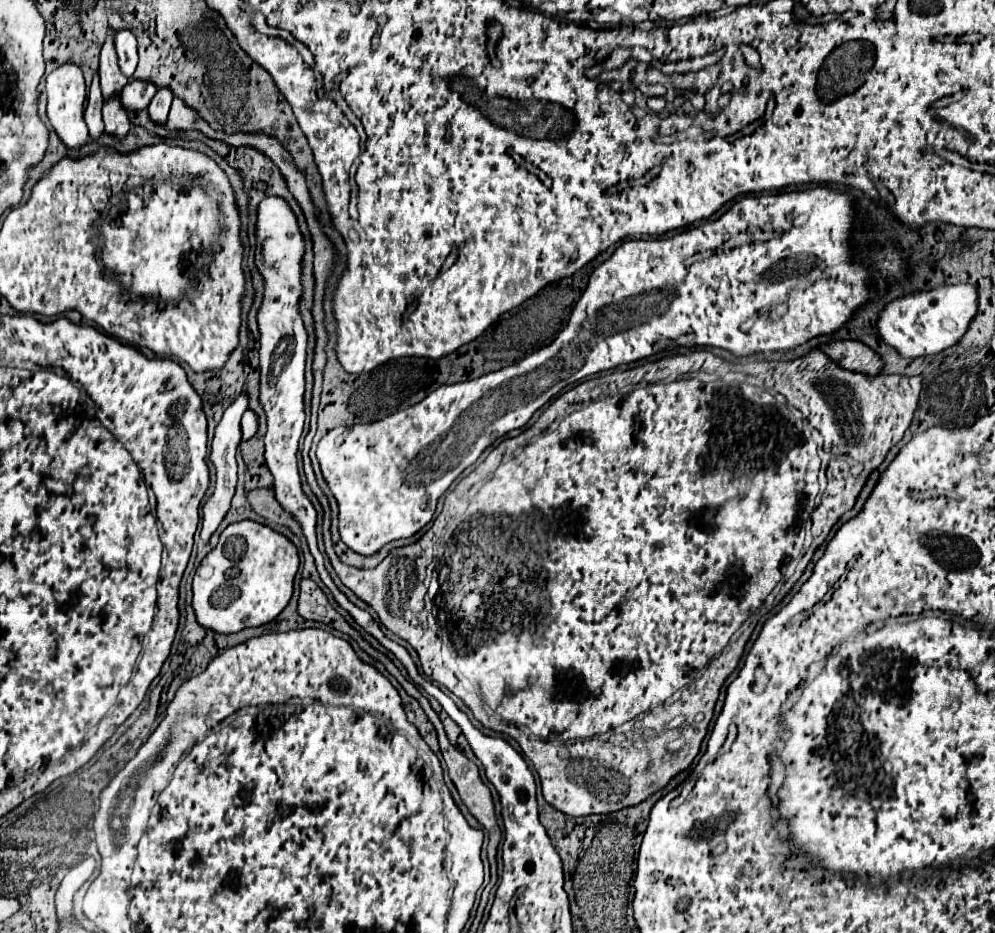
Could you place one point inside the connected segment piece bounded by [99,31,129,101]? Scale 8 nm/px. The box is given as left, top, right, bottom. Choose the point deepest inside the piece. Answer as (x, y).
(111, 79)

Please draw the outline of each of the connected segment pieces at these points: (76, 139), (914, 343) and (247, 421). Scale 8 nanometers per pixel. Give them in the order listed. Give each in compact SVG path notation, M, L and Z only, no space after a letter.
M65 63L53 73L47 75L47 117L63 141L67 149L79 149L87 145L89 135L87 135L87 125L83 121L83 101L85 101L85 79L83 73L77 65Z
M944 285L931 291L919 291L905 295L885 307L877 323L881 337L895 347L903 357L915 359L941 353L955 345L969 329L977 313L977 289L973 285Z
M255 411L243 413L241 427L243 427L243 441L247 441L247 439L251 439L255 435L255 431L257 431L257 415L255 415Z

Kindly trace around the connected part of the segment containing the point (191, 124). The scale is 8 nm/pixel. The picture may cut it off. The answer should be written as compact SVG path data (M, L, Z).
M175 99L173 105L171 105L167 129L169 131L189 131L189 129L197 129L197 131L201 131L209 139L219 139L217 131L213 131L201 117L197 117L197 113L193 109L187 109L181 99Z

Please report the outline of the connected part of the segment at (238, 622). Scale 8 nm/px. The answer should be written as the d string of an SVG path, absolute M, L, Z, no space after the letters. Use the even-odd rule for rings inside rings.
M255 521L229 525L193 577L193 611L197 623L209 631L229 635L273 621L293 595L293 577L297 569L297 549L283 535ZM225 541L227 557L223 553Z

